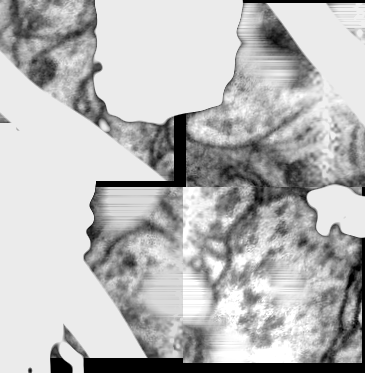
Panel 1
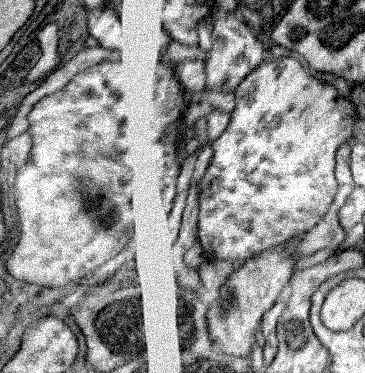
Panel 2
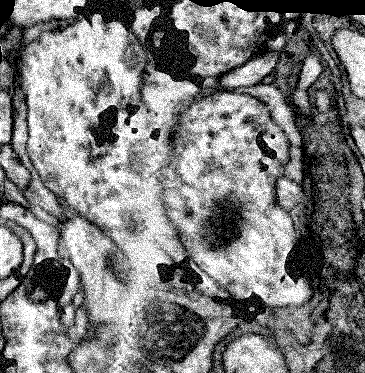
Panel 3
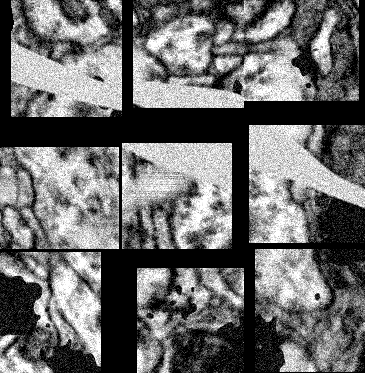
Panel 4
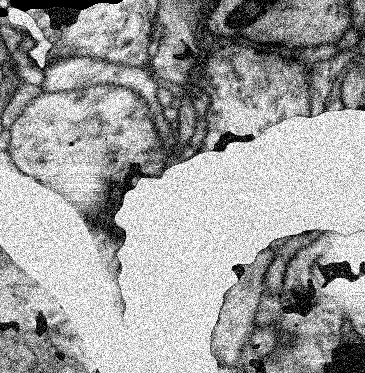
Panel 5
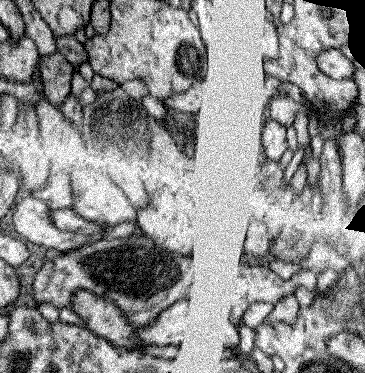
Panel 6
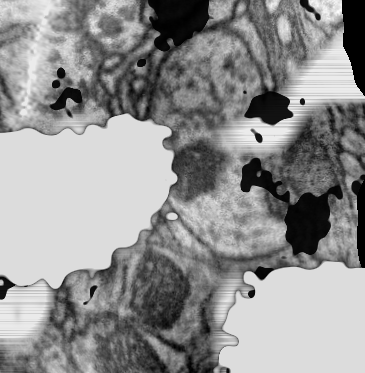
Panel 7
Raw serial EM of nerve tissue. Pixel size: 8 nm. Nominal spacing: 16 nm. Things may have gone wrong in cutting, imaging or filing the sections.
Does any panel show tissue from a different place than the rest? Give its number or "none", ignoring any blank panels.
6

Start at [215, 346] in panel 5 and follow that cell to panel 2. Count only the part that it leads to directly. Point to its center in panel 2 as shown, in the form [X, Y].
[235, 322]

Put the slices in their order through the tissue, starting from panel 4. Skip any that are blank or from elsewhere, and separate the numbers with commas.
4, 2, 3, 1, 7, 5

